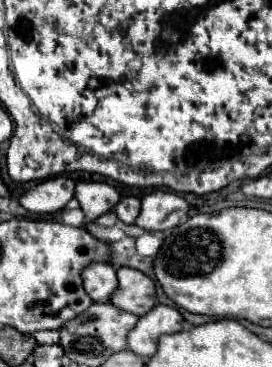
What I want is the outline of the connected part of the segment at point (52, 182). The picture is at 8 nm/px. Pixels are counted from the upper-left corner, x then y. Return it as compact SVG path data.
M66 175L50 177L20 197L20 205L30 213L62 211L74 197L74 181Z

